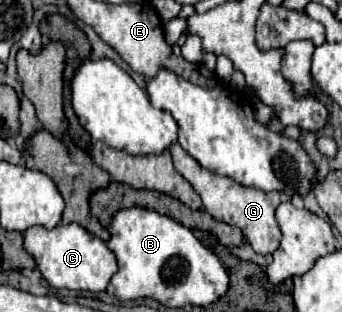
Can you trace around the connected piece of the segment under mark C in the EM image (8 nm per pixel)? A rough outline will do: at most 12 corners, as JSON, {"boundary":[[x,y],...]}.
{"boundary":[[77,223],[25,231],[55,289],[99,293],[117,271],[107,243]]}

